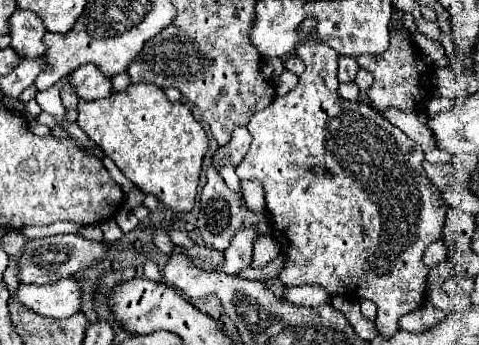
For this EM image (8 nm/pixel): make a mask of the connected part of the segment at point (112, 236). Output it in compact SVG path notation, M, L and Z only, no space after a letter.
M111 219L111 221L107 220L102 223L100 223L101 230L103 231L103 234L105 235L106 241L116 241L124 236L124 233L117 225L116 221L114 219Z

